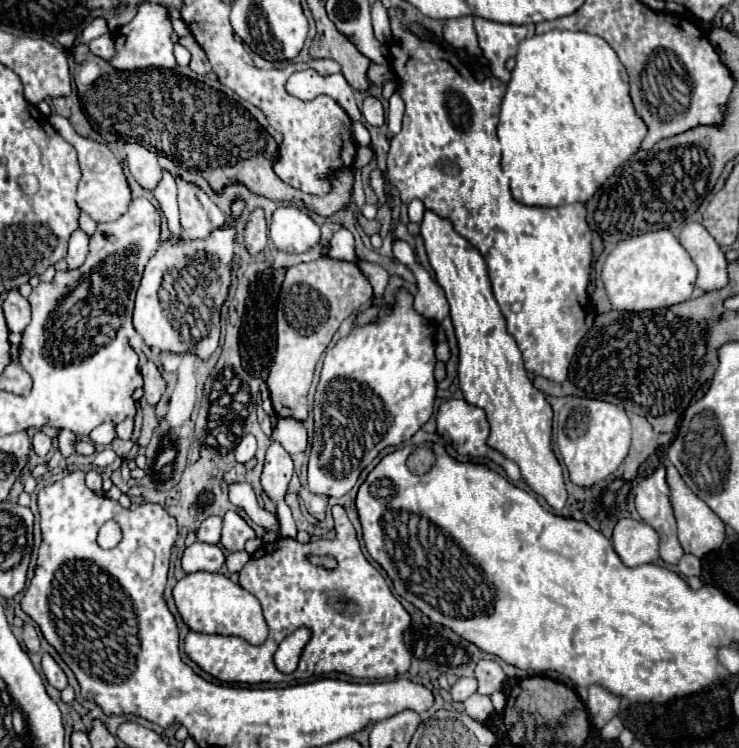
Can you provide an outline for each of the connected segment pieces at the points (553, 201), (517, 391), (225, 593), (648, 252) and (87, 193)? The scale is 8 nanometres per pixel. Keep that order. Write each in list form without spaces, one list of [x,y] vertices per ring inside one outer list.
[[[551,30],[535,34],[519,44],[517,66],[501,104],[497,136],[503,148],[503,170],[511,182],[511,194],[527,206],[555,208],[593,198],[595,190],[637,150],[647,134],[645,122],[635,114],[625,68],[615,50],[599,36],[587,32]]]
[[[425,210],[423,214],[421,236],[429,264],[435,270],[437,284],[445,290],[451,306],[451,320],[459,342],[459,384],[463,396],[469,404],[487,412],[491,426],[487,444],[499,450],[505,458],[517,462],[531,490],[543,496],[549,506],[561,510],[567,502],[567,492],[561,466],[551,450],[553,410],[545,400],[545,394],[539,392],[527,378],[517,342],[511,334],[507,334],[505,318],[493,298],[483,256],[455,232],[451,220],[435,214],[433,210]]]
[[[205,570],[191,572],[175,584],[173,598],[183,622],[193,632],[239,636],[245,638],[249,644],[263,644],[269,634],[259,600],[251,592],[243,590],[239,584],[231,582],[225,574]]]
[[[657,230],[619,242],[615,250],[607,256],[601,278],[605,282],[609,302],[615,310],[639,312],[667,308],[689,300],[695,286],[697,270],[687,250],[679,244],[673,232]]]
[[[51,114],[51,124],[53,128],[75,146],[77,154],[79,154],[79,164],[81,164],[81,172],[83,178],[79,182],[79,190],[77,190],[77,204],[83,212],[87,212],[93,220],[97,222],[113,222],[115,218],[119,218],[121,214],[127,212],[127,206],[131,204],[131,190],[129,190],[129,182],[125,178],[123,166],[121,162],[115,158],[115,154],[99,142],[81,138],[75,128],[69,124],[67,118],[59,116],[59,114]]]

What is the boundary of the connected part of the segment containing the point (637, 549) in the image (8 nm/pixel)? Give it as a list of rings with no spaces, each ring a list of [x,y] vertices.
[[[623,518],[615,524],[611,544],[625,566],[641,566],[657,560],[657,532],[645,524],[631,518]]]

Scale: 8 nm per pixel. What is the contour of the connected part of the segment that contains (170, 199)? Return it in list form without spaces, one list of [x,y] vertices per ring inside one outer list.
[[[163,170],[163,178],[159,180],[159,186],[155,186],[153,194],[159,200],[163,216],[167,218],[169,232],[175,238],[179,238],[181,236],[181,224],[179,224],[179,210],[177,210],[177,184],[175,184],[175,178],[171,176],[171,172]]]

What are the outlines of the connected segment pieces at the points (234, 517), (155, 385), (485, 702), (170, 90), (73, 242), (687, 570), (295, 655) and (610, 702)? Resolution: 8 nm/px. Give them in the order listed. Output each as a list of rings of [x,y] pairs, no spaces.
[[[235,510],[225,512],[225,516],[223,516],[221,544],[223,544],[227,550],[237,552],[237,550],[243,550],[243,546],[245,546],[245,542],[247,542],[249,538],[255,538],[253,528],[251,528]]]
[[[147,360],[143,366],[141,366],[141,376],[143,376],[143,392],[145,392],[145,400],[155,406],[165,390],[165,382],[161,378],[161,372],[159,368]]]
[[[475,692],[473,696],[469,696],[469,698],[463,702],[463,706],[465,706],[465,712],[467,712],[471,718],[481,720],[481,722],[493,712],[493,704],[491,704],[489,696],[483,696],[483,694],[479,694],[479,692]]]
[[[77,44],[73,48],[73,58],[73,78],[83,112],[93,130],[99,130],[103,138],[139,142],[149,150],[165,154],[181,166],[201,172],[213,190],[221,190],[231,182],[241,182],[259,196],[305,206],[321,216],[331,216],[347,204],[351,196],[351,170],[331,176],[333,190],[325,196],[303,194],[301,190],[281,182],[271,168],[277,142],[259,126],[249,110],[223,92],[163,68],[139,72],[117,70],[107,60],[91,54],[87,44]]]
[[[75,230],[71,234],[71,240],[69,240],[69,254],[67,254],[67,264],[69,268],[79,268],[85,258],[87,258],[87,252],[89,252],[89,236],[83,232],[83,230]]]
[[[685,554],[683,558],[681,558],[681,562],[679,562],[679,572],[683,574],[683,576],[701,576],[701,560],[699,558],[695,558],[695,556],[691,556],[691,554]]]
[[[299,628],[293,634],[289,634],[277,648],[275,652],[275,666],[279,672],[290,674],[297,668],[299,662],[299,654],[303,650],[303,646],[309,640],[309,630],[307,628]]]
[[[603,686],[589,688],[587,710],[595,728],[603,728],[619,712],[619,706],[621,706],[621,698],[615,698],[615,694],[603,690]]]

